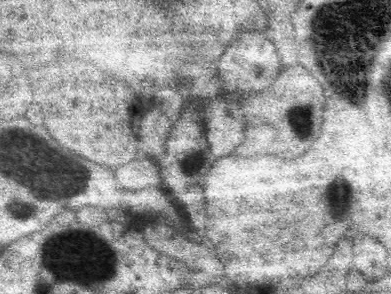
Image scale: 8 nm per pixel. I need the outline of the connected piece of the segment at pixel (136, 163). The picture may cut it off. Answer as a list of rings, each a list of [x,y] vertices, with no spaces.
[[[142,155],[140,158],[146,160],[132,159],[128,164],[118,165],[116,170],[116,181],[124,190],[140,190],[148,186],[160,186],[160,168],[154,160]]]

